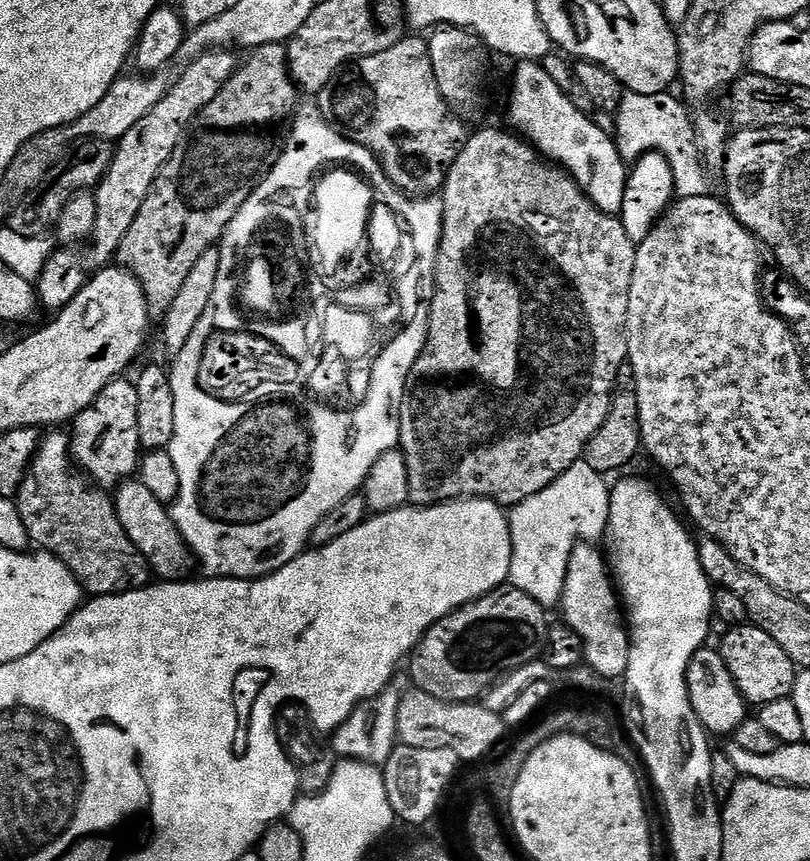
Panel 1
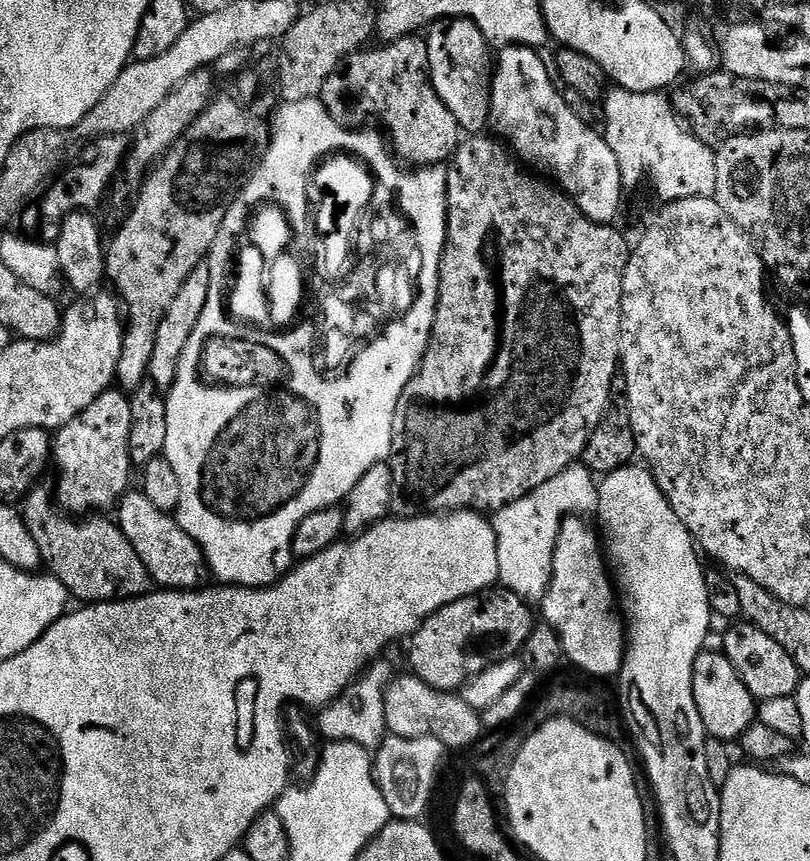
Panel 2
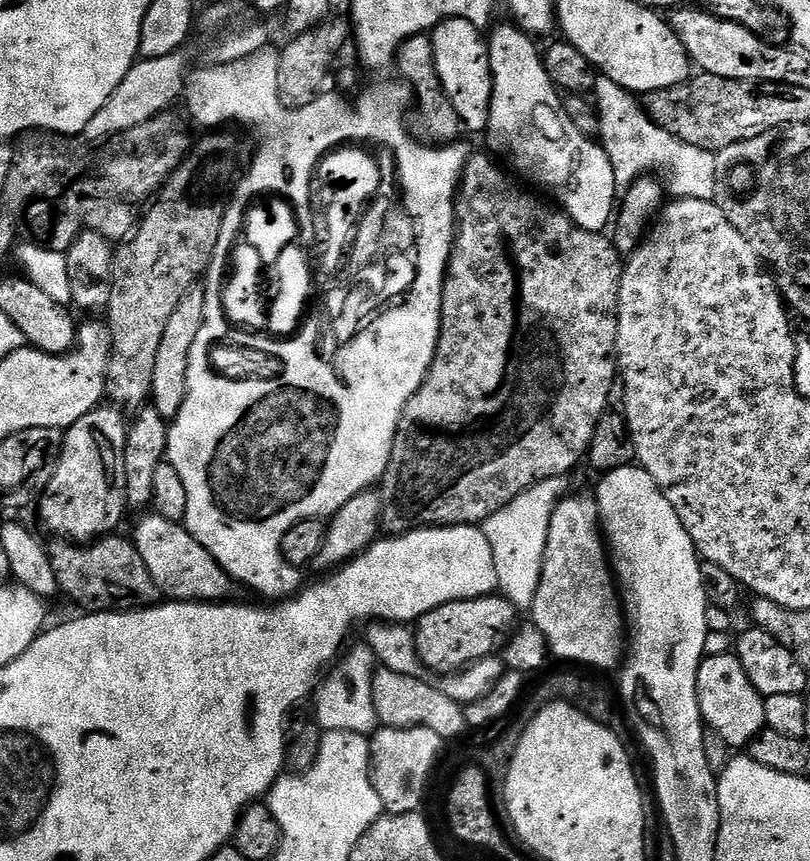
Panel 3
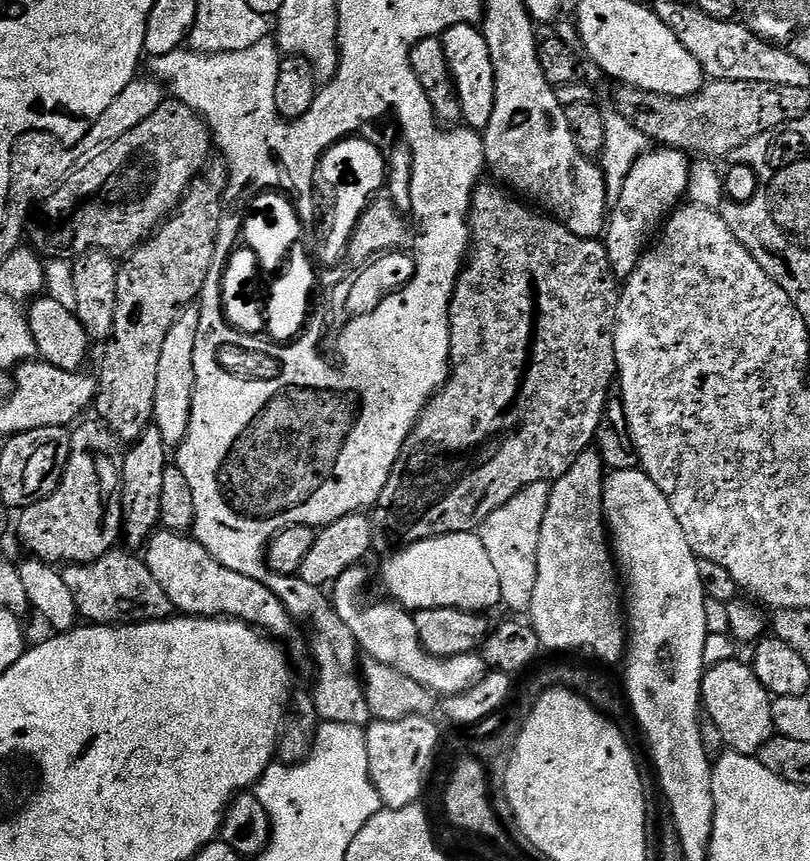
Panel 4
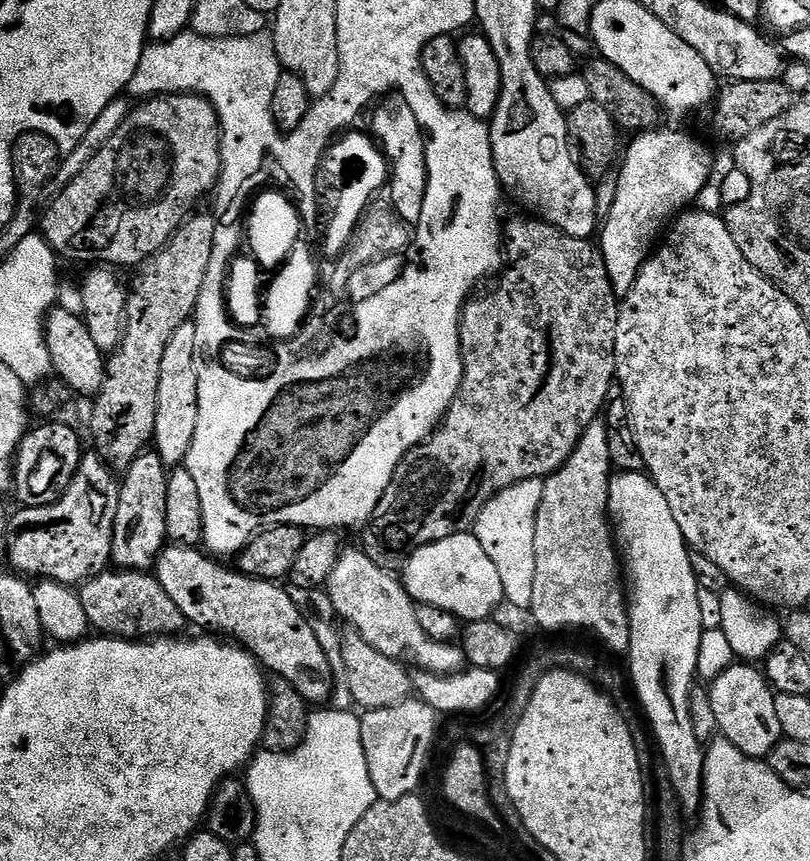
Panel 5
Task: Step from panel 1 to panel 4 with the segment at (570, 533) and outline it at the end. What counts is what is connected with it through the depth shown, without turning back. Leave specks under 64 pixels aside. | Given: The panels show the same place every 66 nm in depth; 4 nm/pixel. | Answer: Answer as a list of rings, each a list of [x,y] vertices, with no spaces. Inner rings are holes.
[[[547,483],[526,486],[503,509],[494,510],[486,522],[486,543],[490,558],[495,560],[500,579],[500,598],[503,607],[529,607],[534,594],[534,582],[538,578],[538,534],[542,530],[542,518],[546,518],[546,506],[550,498]]]

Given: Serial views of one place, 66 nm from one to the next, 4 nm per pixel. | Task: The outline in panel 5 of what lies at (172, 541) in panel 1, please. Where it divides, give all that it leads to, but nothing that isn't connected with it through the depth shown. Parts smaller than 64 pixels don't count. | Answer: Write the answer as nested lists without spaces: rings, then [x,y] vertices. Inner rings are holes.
[[[169,543],[155,562],[154,575],[162,590],[170,594],[174,606],[182,610],[185,621],[189,625],[197,624],[200,627],[197,629],[231,638],[240,647],[247,648],[269,673],[276,672],[272,674],[290,682],[290,686],[294,686],[296,693],[303,700],[307,700],[309,705],[323,705],[325,703],[323,700],[333,695],[334,673],[332,664],[328,660],[328,651],[324,649],[322,642],[318,642],[318,634],[312,629],[312,623],[308,621],[305,609],[298,607],[292,601],[292,592],[287,587],[280,588],[284,586],[270,580],[246,576],[235,567],[227,568],[224,564],[227,563],[213,558],[199,547]]]

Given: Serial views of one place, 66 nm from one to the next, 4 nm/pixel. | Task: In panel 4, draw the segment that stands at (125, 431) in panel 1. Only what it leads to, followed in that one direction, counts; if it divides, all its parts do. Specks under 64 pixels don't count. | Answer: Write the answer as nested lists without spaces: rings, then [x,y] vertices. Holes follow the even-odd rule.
[[[85,419],[71,429],[70,458],[54,494],[19,513],[21,542],[32,551],[29,553],[35,559],[47,560],[53,566],[65,562],[92,564],[113,551],[122,536],[124,483],[120,477],[121,461],[117,459],[122,448],[107,424],[91,419]]]

